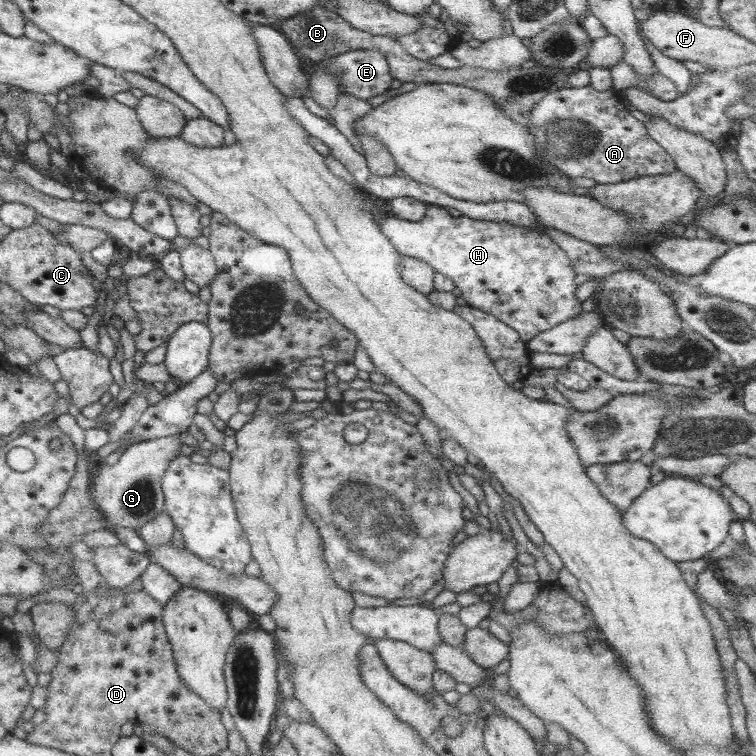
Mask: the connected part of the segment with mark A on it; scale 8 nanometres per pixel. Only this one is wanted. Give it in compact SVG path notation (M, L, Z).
M589 84L544 94L531 110L530 122L526 127L534 135L534 153L572 179L584 176L600 184L614 184L676 170L674 159L651 138L645 124L630 114L612 88L601 92Z

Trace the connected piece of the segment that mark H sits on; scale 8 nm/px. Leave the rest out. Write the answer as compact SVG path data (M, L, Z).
M429 203L424 218L418 222L382 213L375 219L401 255L423 260L435 272L453 280L468 305L490 313L511 326L525 343L538 333L576 318L583 312L581 302L575 295L578 285L574 283L574 277L577 274L571 267L568 255L547 234L509 222L474 220L464 215L454 217L448 213L448 209Z

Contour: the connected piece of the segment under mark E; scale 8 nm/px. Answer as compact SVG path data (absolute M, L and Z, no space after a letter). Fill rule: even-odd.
M359 48L350 52L343 52L331 59L331 70L335 72L338 80L341 82L344 92L367 100L372 96L378 96L385 90L390 89L390 82L393 78L389 72L389 63L387 58L378 50Z

